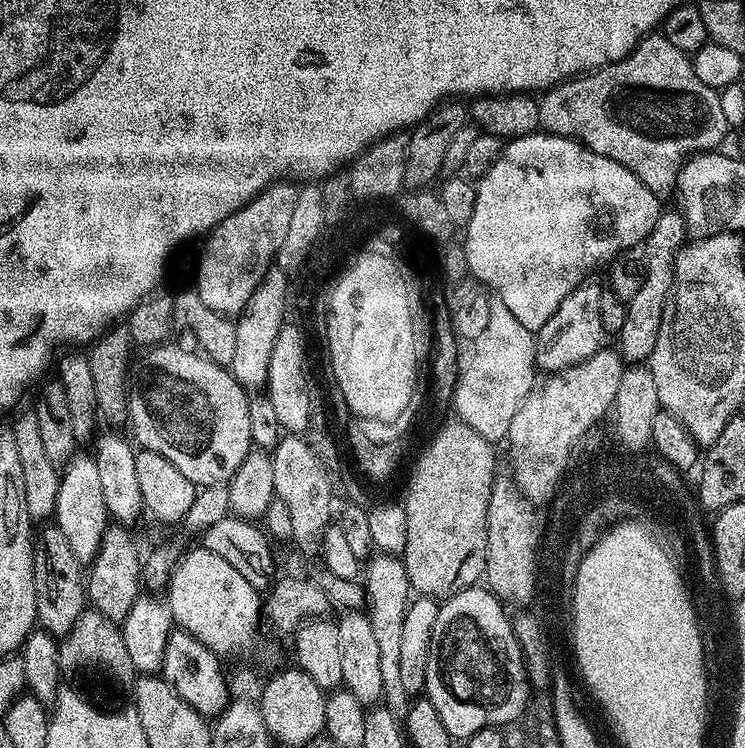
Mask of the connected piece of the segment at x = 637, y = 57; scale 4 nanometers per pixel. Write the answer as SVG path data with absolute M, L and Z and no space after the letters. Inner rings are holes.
M649 34L641 39L635 50L626 58L622 58L613 64L605 64L604 67L597 68L587 74L573 76L571 80L563 80L561 84L553 84L551 88L547 89L539 97L540 128L546 132L553 132L555 136L565 136L571 140L579 140L592 152L602 154L606 158L626 166L626 170L638 174L638 178L642 178L642 182L646 182L646 186L654 195L667 198L671 192L673 195L677 191L680 170L690 156L700 152L711 152L721 147L720 143L723 142L724 135L728 132L728 116L724 113L724 104L720 101L720 96L721 93L717 89L706 86L706 82L701 82L698 74L694 74L694 66L689 53L678 50L678 46L672 45L662 34Z

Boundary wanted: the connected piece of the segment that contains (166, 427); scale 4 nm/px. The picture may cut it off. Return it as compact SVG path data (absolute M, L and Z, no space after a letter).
M165 342L149 347L140 357L131 361L128 370L128 419L132 424L131 435L136 435L135 443L140 448L162 454L190 482L197 486L223 485L228 482L247 452L253 449L250 438L249 393L232 377L225 365L215 364L199 351L187 352L173 342Z

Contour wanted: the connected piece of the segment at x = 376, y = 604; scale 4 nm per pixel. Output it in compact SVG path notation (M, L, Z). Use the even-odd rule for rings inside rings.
M375 553L364 566L364 585L367 618L379 649L380 676L384 706L394 714L396 720L403 721L411 704L410 693L405 690L399 677L399 643L402 640L402 618L410 603L412 587L405 572L403 561L391 553Z

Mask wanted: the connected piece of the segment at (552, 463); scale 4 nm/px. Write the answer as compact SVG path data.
M601 346L592 357L586 358L585 361L580 361L576 365L570 365L568 368L549 371L547 375L544 376L546 377L545 380L542 381L541 379L539 383L533 387L529 395L525 397L521 405L518 406L517 413L514 414L513 421L510 422L508 435L506 437L506 449L510 451L513 455L513 460L516 461L516 473L520 479L520 484L523 484L525 492L528 492L529 495L534 495L537 499L543 499L543 496L548 495L548 492L551 491L553 484L555 484L557 475L560 474L560 470L564 467L565 457L570 455L571 452L577 451L579 444L576 443L578 443L579 440L582 439L583 436L586 435L596 423L599 425L601 421L605 419L607 411L611 408L614 398L618 394L618 382L622 378L625 367L625 361L620 359L620 353L615 347L608 348L608 346Z

